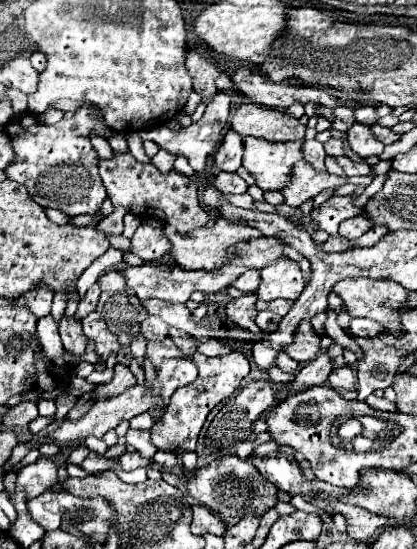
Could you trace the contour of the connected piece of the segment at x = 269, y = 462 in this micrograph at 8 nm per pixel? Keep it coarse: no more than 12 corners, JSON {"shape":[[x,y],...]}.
{"shape":[[250,453],[252,463],[280,491],[324,493],[336,499],[344,489],[304,481],[294,457]]}

